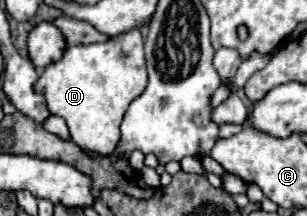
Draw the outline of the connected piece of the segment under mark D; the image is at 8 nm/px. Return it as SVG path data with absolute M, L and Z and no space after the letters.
M138 30L114 36L102 44L68 46L62 60L50 64L36 82L36 92L42 92L48 110L66 120L72 140L80 148L90 148L102 156L116 150L120 140L120 124L128 104L144 92L146 60L144 44Z

